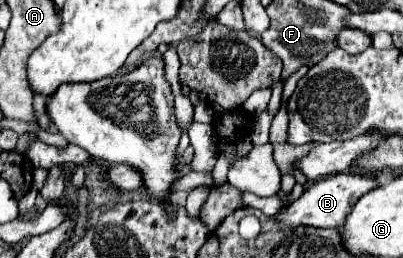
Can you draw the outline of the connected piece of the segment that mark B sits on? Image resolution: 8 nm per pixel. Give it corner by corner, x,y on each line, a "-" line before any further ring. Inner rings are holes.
336,173
322,181
316,181
304,193
288,207
288,211
278,213
276,219
280,221
280,227
298,227
298,225
310,225
310,227
342,227
344,219
350,215
354,203
366,195
368,191
376,189
380,183
374,175
358,175
358,173

